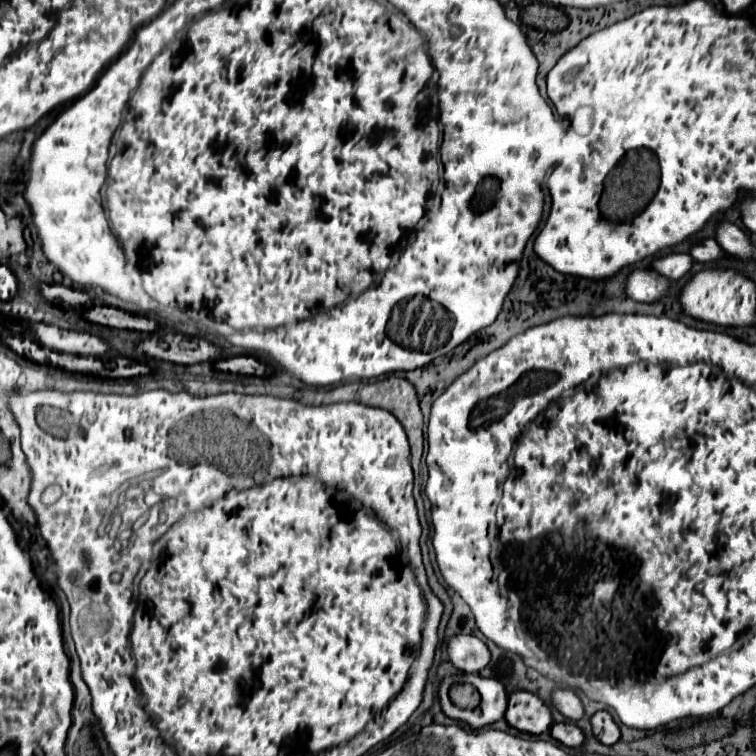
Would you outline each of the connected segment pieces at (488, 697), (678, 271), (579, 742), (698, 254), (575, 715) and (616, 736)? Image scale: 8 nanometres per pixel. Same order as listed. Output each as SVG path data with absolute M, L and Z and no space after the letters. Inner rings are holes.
M462 673L462 675L446 677L442 681L442 685L440 685L440 703L442 703L442 711L450 719L464 721L472 729L482 729L482 727L488 727L488 725L504 719L504 713L506 713L506 707L508 707L508 691L498 679L484 679L480 675ZM454 683L472 683L482 695L482 705L474 711L458 709L448 697L448 691Z
M672 253L672 255L666 255L666 257L656 259L656 261L652 263L652 267L654 267L660 275L670 277L670 279L674 279L674 281L684 279L684 277L690 273L692 265L694 265L694 259L692 259L690 255L684 255L684 253Z
M554 723L552 729L550 729L552 737L558 739L562 745L566 747L572 747L572 749L578 749L584 745L586 737L582 733L582 729L574 723Z
M704 239L698 245L692 247L690 255L700 261L700 263L716 263L724 259L724 251L720 249L720 245L714 239Z
M556 689L552 693L552 703L554 707L568 719L572 721L580 721L582 717L586 717L586 711L584 711L584 705L582 701L578 699L578 695L574 691L566 691L566 689Z
M608 711L594 713L590 721L592 721L592 731L598 741L602 741L604 745L614 745L620 741L620 737L622 737L620 727L616 725L616 721L612 719L612 715Z

